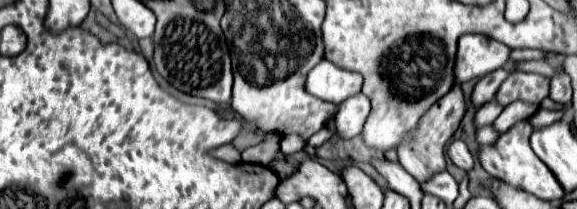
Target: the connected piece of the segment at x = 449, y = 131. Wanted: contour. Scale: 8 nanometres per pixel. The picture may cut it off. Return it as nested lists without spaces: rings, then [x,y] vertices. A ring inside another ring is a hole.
[[[454,84],[452,90],[442,96],[420,120],[418,130],[414,134],[414,142],[410,142],[410,136],[402,142],[402,146],[398,148],[398,160],[404,166],[404,170],[408,170],[418,182],[424,182],[424,178],[428,180],[432,174],[446,170],[446,158],[444,158],[444,146],[446,142],[452,138],[452,134],[458,130],[460,120],[464,118],[466,112],[466,100],[464,100],[464,92],[460,88],[460,84]]]

